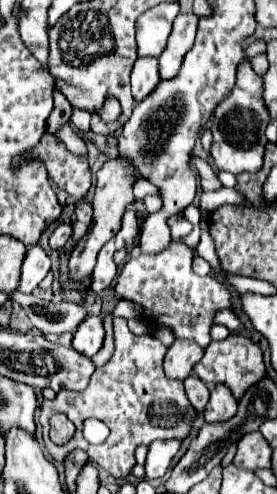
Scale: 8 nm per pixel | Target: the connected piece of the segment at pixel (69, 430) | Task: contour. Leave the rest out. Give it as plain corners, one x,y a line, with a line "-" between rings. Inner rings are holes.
55,414
51,418
51,440
55,444
65,444
75,432
73,422
65,414

